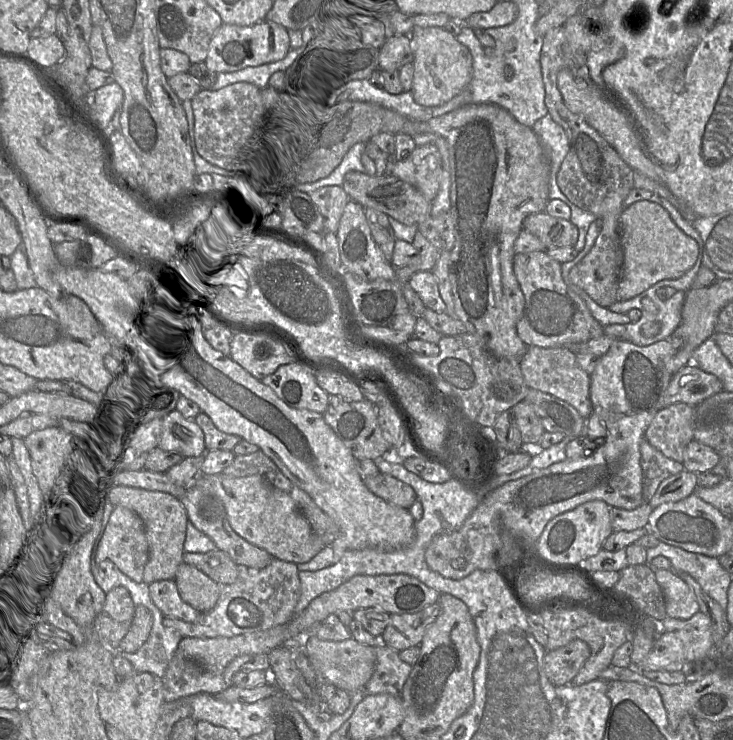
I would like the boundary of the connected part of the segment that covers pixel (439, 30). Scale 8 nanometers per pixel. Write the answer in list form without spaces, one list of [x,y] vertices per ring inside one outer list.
[[[414,26],[410,33],[414,45],[414,73],[411,92],[423,106],[441,106],[464,91],[472,79],[472,55],[457,37],[443,27]]]

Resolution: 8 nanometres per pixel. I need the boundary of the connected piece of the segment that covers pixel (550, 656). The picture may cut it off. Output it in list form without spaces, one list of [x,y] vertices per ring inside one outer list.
[[[580,639],[572,640],[553,651],[547,651],[543,660],[545,675],[554,686],[570,684],[590,654],[588,644]]]

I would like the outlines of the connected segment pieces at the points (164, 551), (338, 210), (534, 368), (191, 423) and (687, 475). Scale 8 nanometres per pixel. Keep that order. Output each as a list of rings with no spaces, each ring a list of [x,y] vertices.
[[[112,486],[115,507],[128,507],[136,511],[147,528],[149,559],[144,569],[143,581],[150,584],[159,580],[176,577],[179,566],[184,562],[184,542],[188,525],[188,515],[179,498],[160,492],[134,486]]]
[[[330,185],[310,192],[323,218],[323,233],[337,233],[346,205],[351,200],[342,186]]]
[[[530,346],[519,362],[525,383],[529,388],[561,399],[573,406],[583,418],[589,418],[593,412],[590,400],[591,376],[580,368],[577,354],[570,347]]]
[[[175,411],[163,420],[163,433],[158,449],[176,452],[185,457],[204,455],[204,433],[195,420]]]
[[[686,470],[673,475],[661,482],[649,505],[656,507],[668,503],[683,500],[693,494],[698,487],[698,474]]]

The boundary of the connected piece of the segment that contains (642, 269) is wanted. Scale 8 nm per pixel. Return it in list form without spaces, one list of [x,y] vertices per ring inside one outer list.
[[[639,201],[624,209],[619,219],[619,234],[624,260],[617,301],[632,299],[661,280],[680,278],[698,258],[697,242],[680,230],[663,207],[650,201]]]

